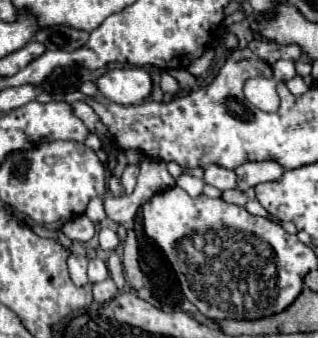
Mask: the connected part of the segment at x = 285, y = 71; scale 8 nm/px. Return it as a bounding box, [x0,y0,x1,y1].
[271,60,297,82]

